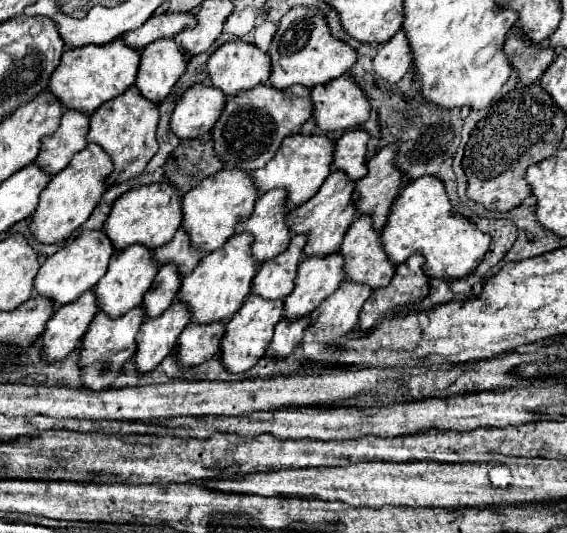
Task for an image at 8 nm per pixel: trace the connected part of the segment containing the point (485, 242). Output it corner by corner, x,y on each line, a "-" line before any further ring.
424,175
424,177
420,177
420,179
412,181
412,183
408,183
400,191
400,195
394,199
392,211
388,215
388,223
382,229
382,233
380,233
380,241
382,241
384,253
388,255
388,259
394,265
400,265
410,255
420,253
426,259
426,263
424,263
426,277
430,277
430,279
450,279
450,281
466,279
480,265
480,261
484,259
484,253
488,251
488,245
490,245
490,239
488,239
486,233
478,231
470,221
466,221
464,217
458,217
452,211
452,205
448,201
446,191
444,191
444,183
440,179
428,177
428,175

